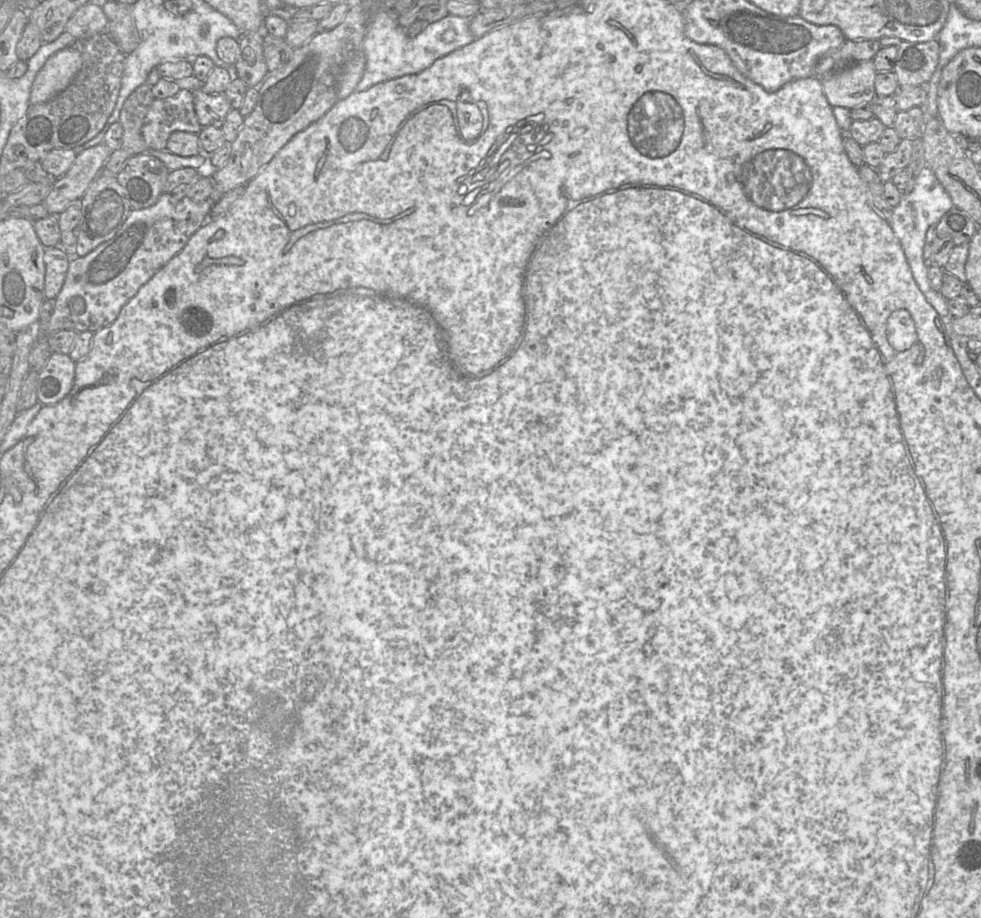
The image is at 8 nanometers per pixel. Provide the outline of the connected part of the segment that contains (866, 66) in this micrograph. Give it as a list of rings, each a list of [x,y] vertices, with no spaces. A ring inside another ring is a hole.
[[[867,60],[854,63],[825,76],[821,80],[828,103],[832,108],[846,109],[871,104],[876,96],[876,73],[873,60]]]

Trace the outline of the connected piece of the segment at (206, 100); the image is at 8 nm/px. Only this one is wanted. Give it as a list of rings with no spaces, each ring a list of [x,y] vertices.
[[[199,85],[192,86],[192,90],[195,113],[200,125],[221,128],[227,114],[233,109],[225,92],[207,94]]]

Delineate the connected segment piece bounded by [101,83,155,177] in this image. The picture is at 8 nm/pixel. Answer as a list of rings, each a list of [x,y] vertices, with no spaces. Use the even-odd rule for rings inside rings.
[[[144,83],[125,100],[119,116],[123,127],[122,145],[111,152],[101,173],[116,177],[129,158],[149,149],[142,136],[142,127],[147,111],[155,99],[151,87]]]

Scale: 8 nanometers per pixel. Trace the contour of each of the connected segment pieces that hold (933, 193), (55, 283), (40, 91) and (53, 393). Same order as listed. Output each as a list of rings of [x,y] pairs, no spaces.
[[[925,166],[920,172],[911,193],[902,196],[901,192],[901,201],[893,208],[892,219],[889,222],[894,235],[902,246],[914,280],[928,303],[938,314],[949,337],[950,334],[954,334],[951,329],[951,320],[954,318],[949,312],[947,300],[941,295],[940,291],[935,291],[930,285],[928,266],[923,259],[923,248],[926,243],[928,228],[932,224],[937,225],[941,217],[953,207],[955,206],[947,191],[939,182],[934,172],[928,166]]]
[[[61,245],[46,248],[45,263],[45,300],[54,300],[62,289],[69,268],[68,255]]]
[[[75,46],[64,48],[50,56],[32,84],[31,105],[47,102],[64,91],[81,68],[81,55]]]
[[[52,353],[38,373],[38,403],[47,406],[63,400],[70,393],[75,378],[76,362],[69,354]]]

